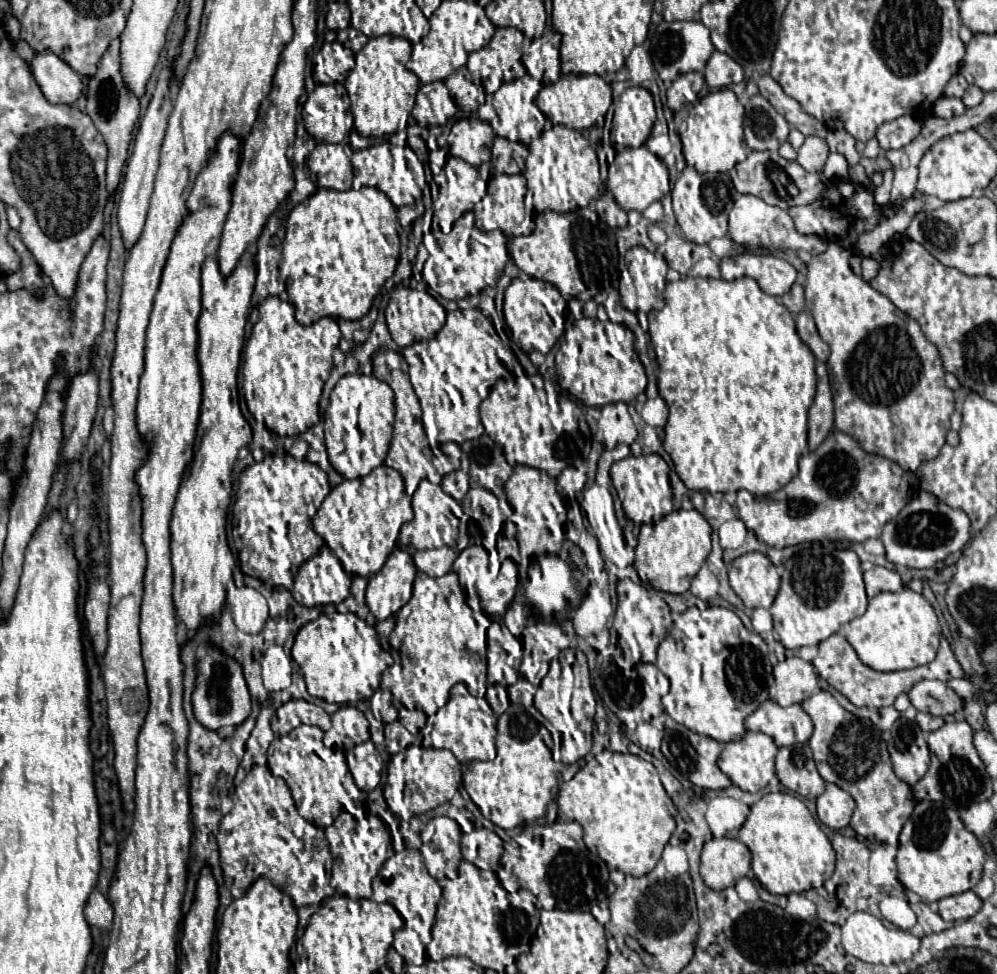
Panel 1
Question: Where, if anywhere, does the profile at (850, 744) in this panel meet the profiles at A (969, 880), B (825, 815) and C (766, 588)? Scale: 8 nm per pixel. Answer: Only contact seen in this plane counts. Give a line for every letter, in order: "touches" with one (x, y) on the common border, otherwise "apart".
A: touches (904, 823)
B: touches (848, 794)
C: apart

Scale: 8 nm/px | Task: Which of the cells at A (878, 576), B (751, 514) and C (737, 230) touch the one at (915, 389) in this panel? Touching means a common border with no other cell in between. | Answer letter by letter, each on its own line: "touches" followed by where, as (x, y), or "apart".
A: apart
B: touches (871, 452)
C: touches (820, 252)

